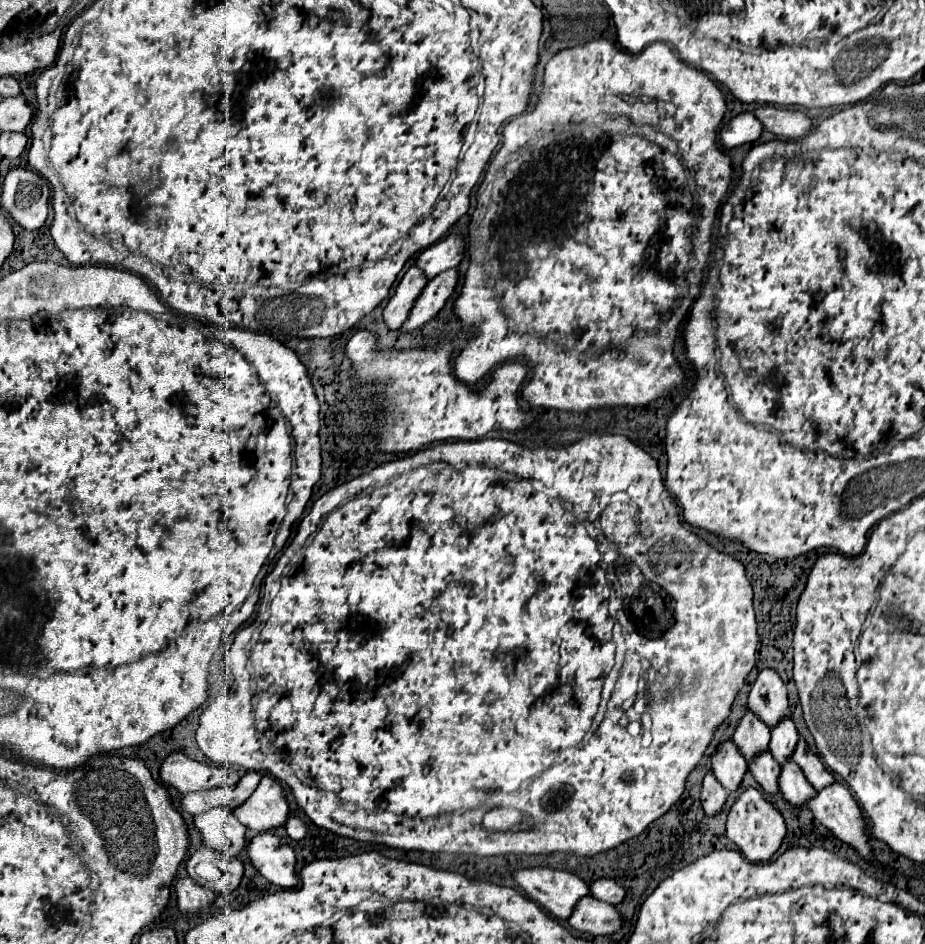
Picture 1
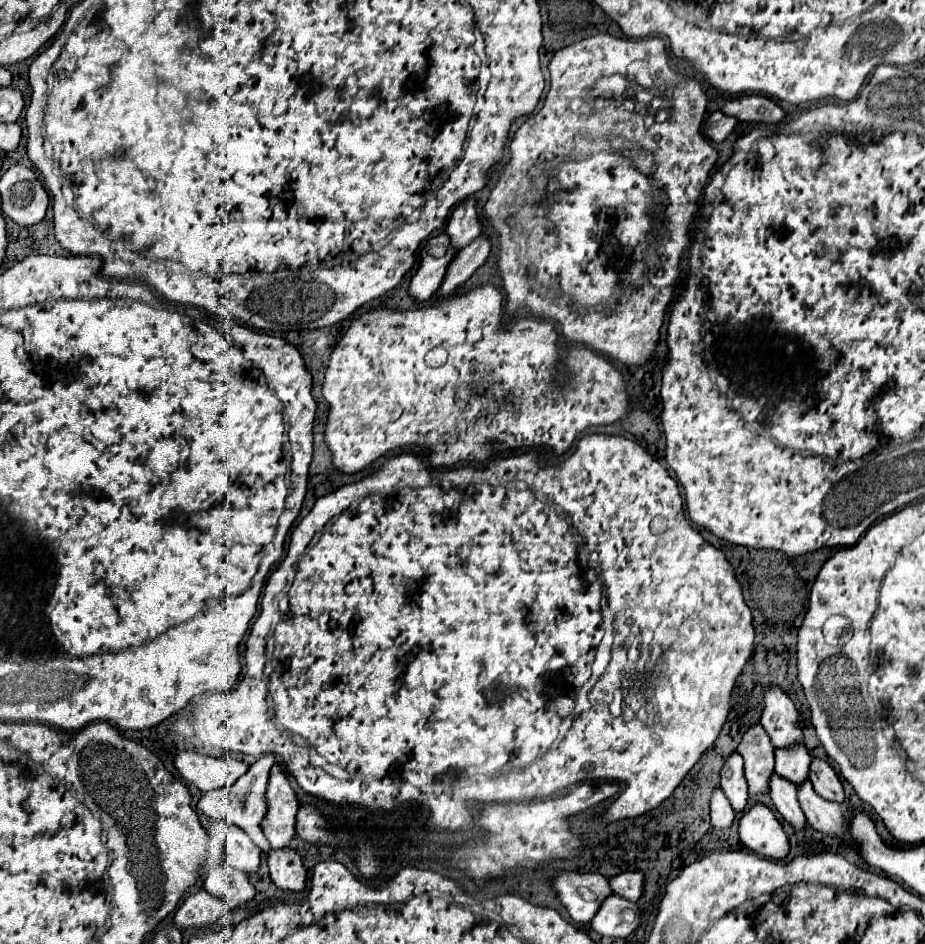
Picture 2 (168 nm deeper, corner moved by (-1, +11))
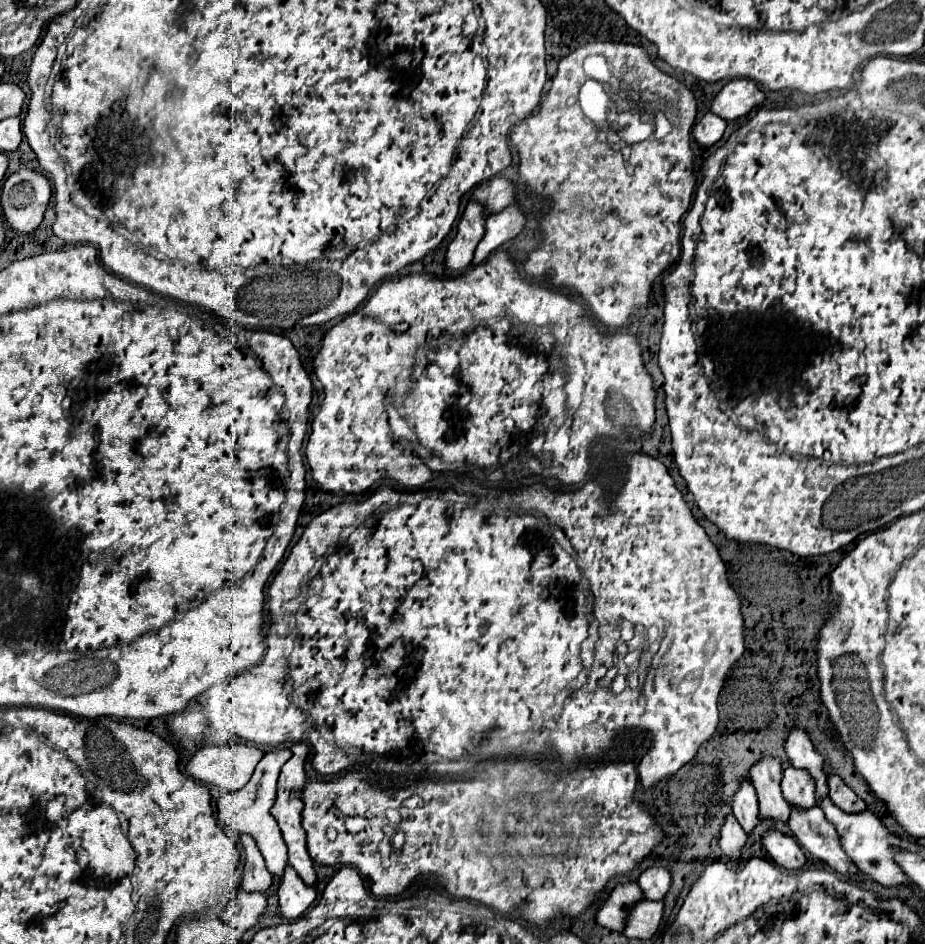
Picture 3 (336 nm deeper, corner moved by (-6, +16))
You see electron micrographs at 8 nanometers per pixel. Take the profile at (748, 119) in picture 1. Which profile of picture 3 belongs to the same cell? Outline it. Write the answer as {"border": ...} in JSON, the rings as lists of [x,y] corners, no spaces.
{"border":[[[708,112],[708,114],[694,126],[692,134],[694,134],[694,138],[696,138],[696,142],[698,142],[700,146],[708,148],[708,146],[716,144],[716,142],[722,138],[726,126],[728,126],[728,122],[726,122],[724,118],[716,116],[714,112]]]}

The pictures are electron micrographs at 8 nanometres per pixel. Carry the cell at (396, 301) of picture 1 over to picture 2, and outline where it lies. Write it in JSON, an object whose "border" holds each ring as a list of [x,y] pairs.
{"border":[[[439,233],[435,237],[431,237],[421,253],[421,267],[417,269],[417,273],[411,279],[409,291],[417,301],[427,301],[429,297],[435,295],[435,291],[441,287],[441,281],[447,273],[449,263],[453,261],[453,257],[457,255],[457,249],[453,245],[449,245],[447,253],[443,257],[437,257],[433,253],[433,249],[437,245],[447,245],[449,243],[449,235],[447,233]]]}

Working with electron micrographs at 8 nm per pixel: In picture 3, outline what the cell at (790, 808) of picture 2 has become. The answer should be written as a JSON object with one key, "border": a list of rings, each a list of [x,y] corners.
{"border":[[[790,806],[788,826],[806,852],[824,860],[826,864],[830,864],[834,870],[842,874],[850,874],[850,876],[856,874],[854,862],[842,852],[834,828],[826,822],[824,812],[818,806],[812,808]]]}

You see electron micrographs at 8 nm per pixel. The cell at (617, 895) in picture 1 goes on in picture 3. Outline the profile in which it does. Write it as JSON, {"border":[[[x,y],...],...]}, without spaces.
{"border":[[[648,868],[638,876],[638,886],[642,888],[644,898],[662,900],[670,888],[670,872],[666,868]]]}

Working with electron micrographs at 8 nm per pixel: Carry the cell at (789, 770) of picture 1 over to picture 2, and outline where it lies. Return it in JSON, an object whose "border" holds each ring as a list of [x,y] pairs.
{"border":[[[805,781],[799,787],[799,803],[801,803],[803,813],[807,815],[807,823],[815,831],[825,833],[829,837],[837,837],[837,839],[841,839],[853,847],[857,845],[849,833],[853,811],[849,809],[847,803],[839,805],[839,803],[825,801],[823,797],[817,797],[811,781]]]}

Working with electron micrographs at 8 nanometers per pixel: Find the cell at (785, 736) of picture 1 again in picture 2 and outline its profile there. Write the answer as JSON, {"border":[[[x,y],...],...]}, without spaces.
{"border":[[[805,745],[777,749],[775,751],[775,773],[799,787],[801,781],[809,779],[809,761],[811,761],[811,755],[807,753]]]}

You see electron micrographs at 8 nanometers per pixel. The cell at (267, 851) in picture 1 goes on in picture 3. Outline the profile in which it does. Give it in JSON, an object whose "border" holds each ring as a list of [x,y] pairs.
{"border":[[[288,864],[282,874],[282,882],[278,886],[278,898],[280,898],[280,914],[286,918],[298,918],[314,902],[316,886],[308,886],[306,882],[302,882],[302,878]]]}

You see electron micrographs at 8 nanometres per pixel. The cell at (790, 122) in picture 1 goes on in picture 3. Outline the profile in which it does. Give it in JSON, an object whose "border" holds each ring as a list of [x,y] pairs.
{"border":[[[732,80],[714,98],[712,110],[726,120],[736,120],[764,104],[764,100],[764,92],[752,80]]]}

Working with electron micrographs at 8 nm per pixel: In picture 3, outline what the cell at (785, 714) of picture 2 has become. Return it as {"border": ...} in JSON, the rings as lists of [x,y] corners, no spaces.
{"border":[[[794,724],[788,730],[788,736],[784,738],[784,750],[786,750],[792,766],[804,768],[804,770],[810,772],[810,776],[814,776],[816,788],[818,788],[818,798],[828,796],[828,792],[826,792],[826,774],[822,770],[822,758],[814,750],[814,746],[810,742],[810,736],[798,724]]]}

